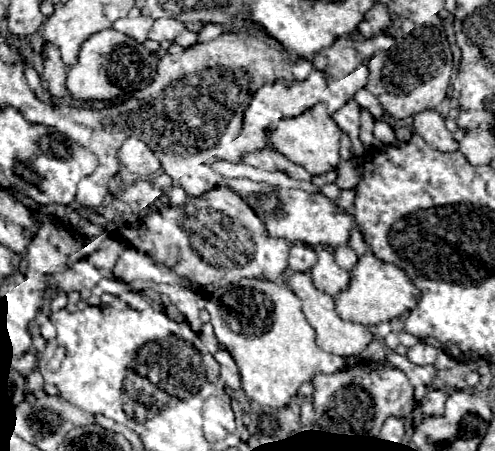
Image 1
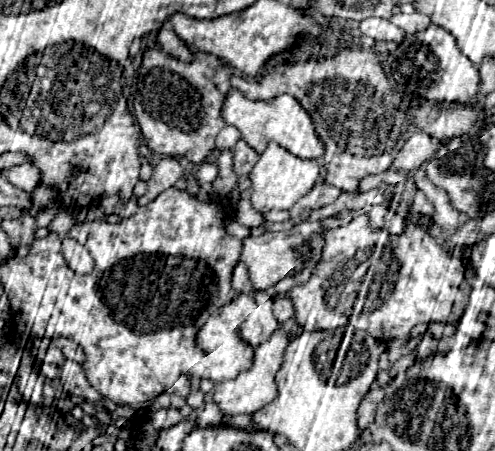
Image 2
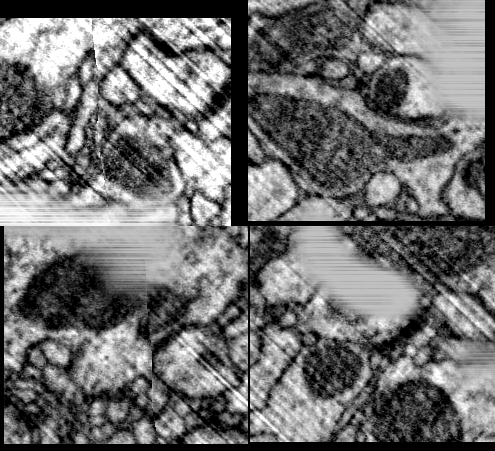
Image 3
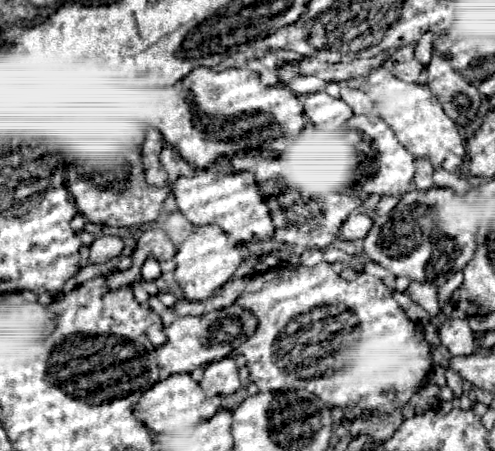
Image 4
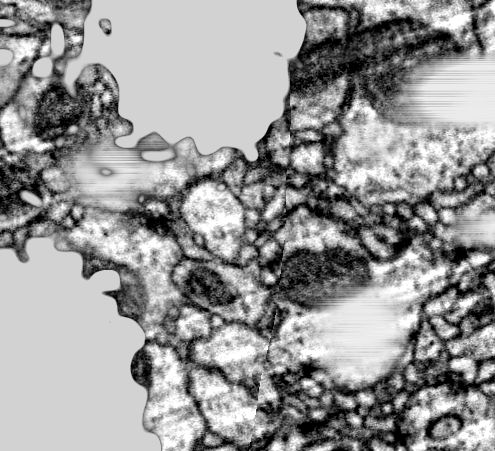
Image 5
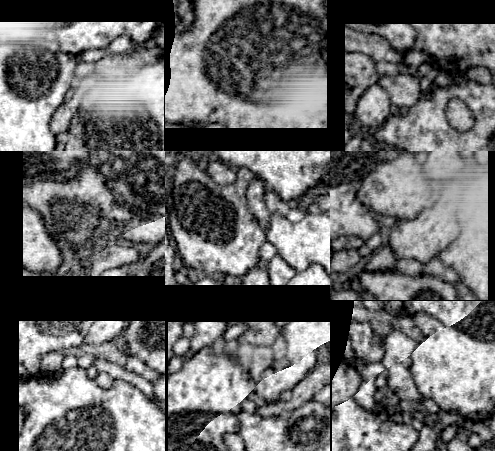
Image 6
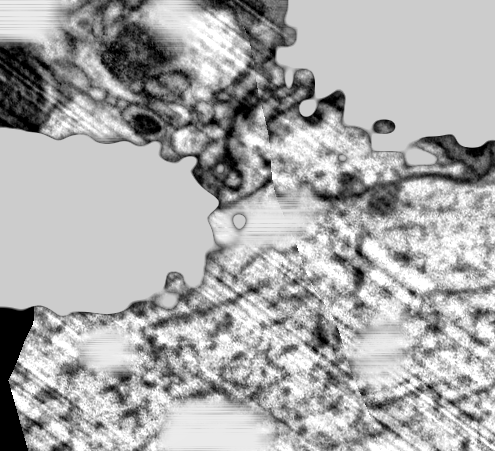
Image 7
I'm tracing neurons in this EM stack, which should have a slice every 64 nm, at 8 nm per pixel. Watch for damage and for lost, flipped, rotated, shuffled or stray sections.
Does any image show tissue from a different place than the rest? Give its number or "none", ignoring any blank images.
7

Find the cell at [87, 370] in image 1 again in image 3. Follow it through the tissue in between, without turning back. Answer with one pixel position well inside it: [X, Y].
[419, 425]

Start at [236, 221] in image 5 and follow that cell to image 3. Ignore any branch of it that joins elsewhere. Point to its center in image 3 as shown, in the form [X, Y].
[258, 193]

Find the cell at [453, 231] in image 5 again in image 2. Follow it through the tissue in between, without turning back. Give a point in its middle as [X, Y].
[22, 232]

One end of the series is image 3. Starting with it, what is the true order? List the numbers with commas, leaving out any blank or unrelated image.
3, 1, 2, 6, 4, 5

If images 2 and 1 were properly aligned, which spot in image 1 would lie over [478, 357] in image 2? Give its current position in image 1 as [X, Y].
[109, 325]

